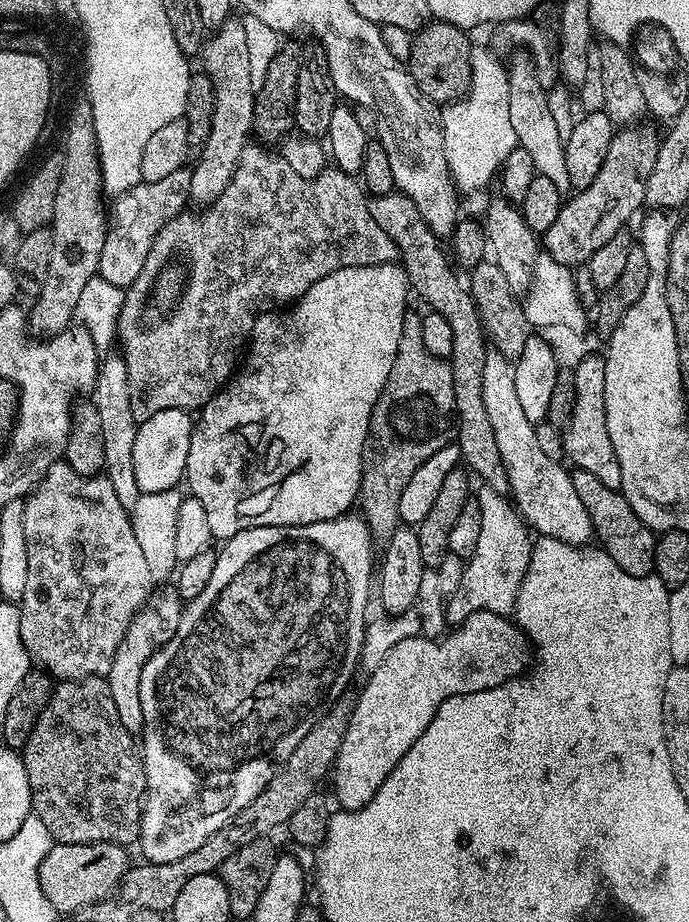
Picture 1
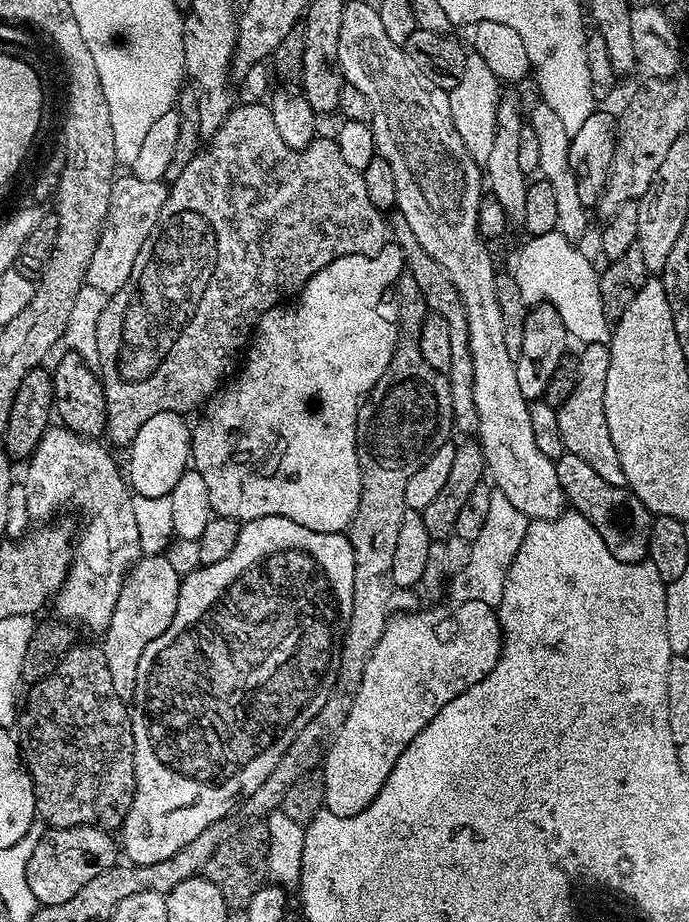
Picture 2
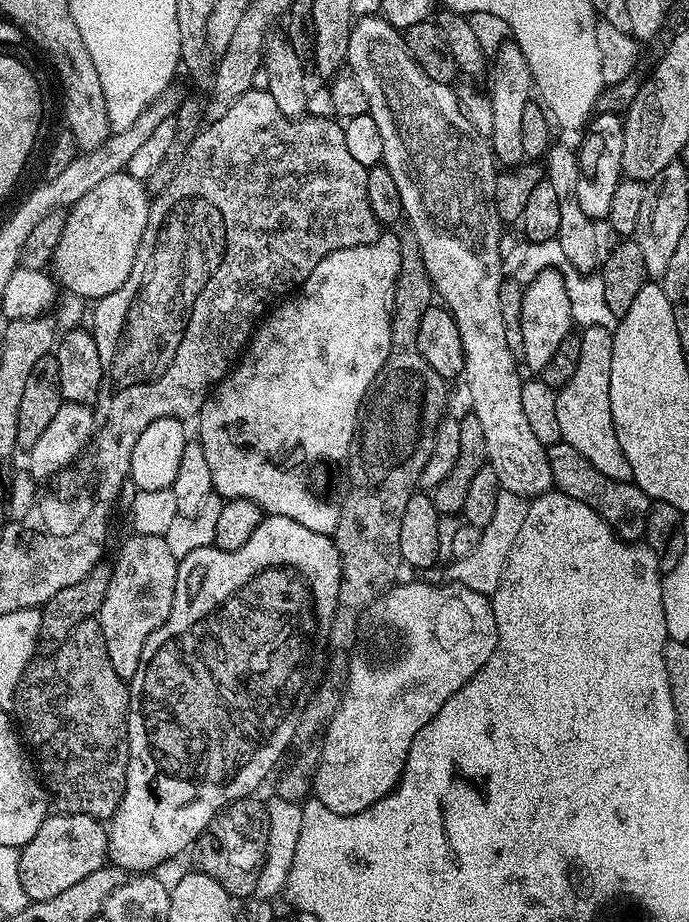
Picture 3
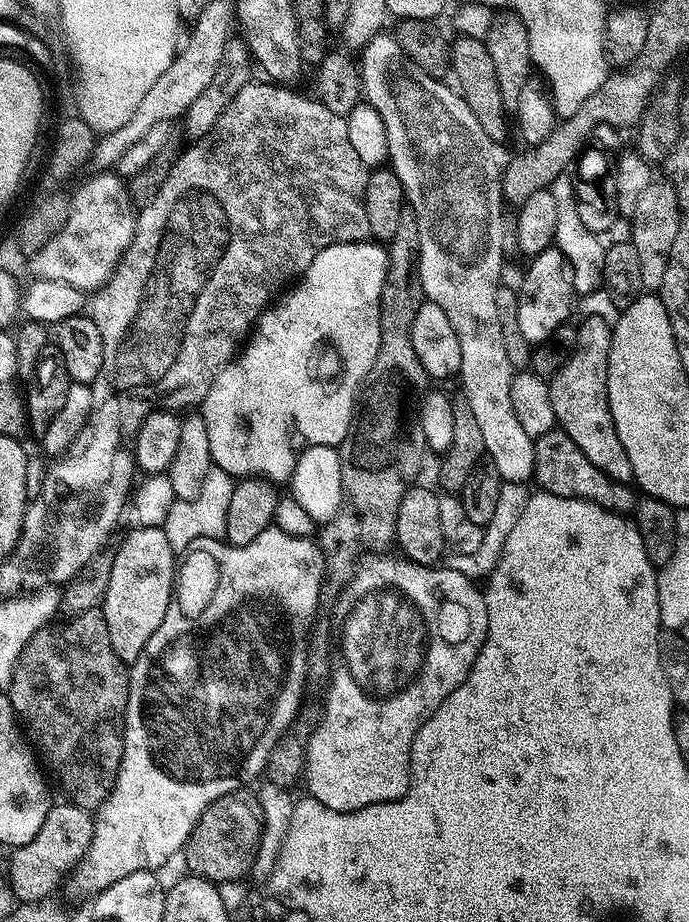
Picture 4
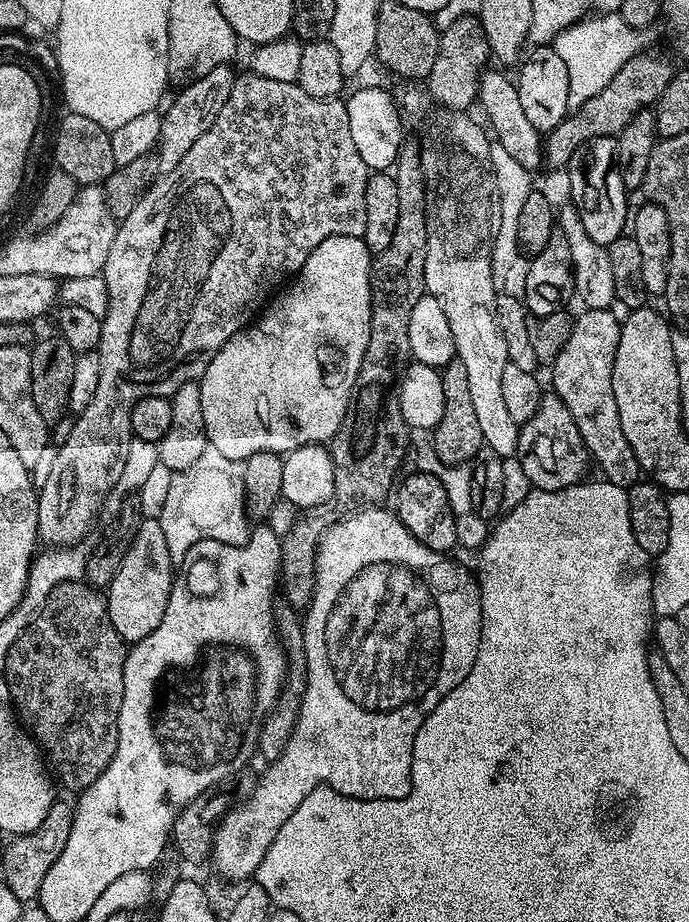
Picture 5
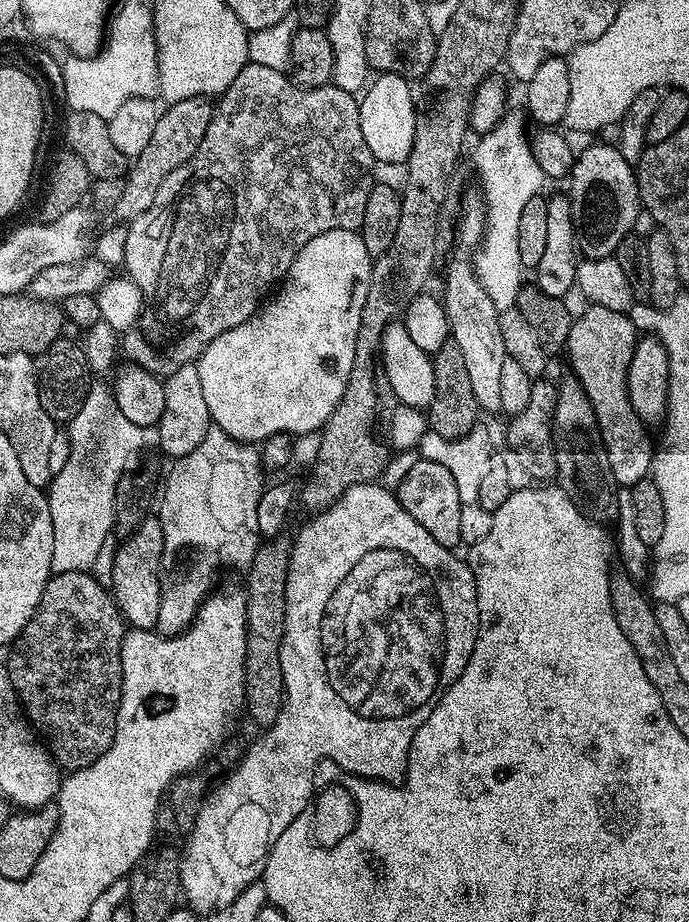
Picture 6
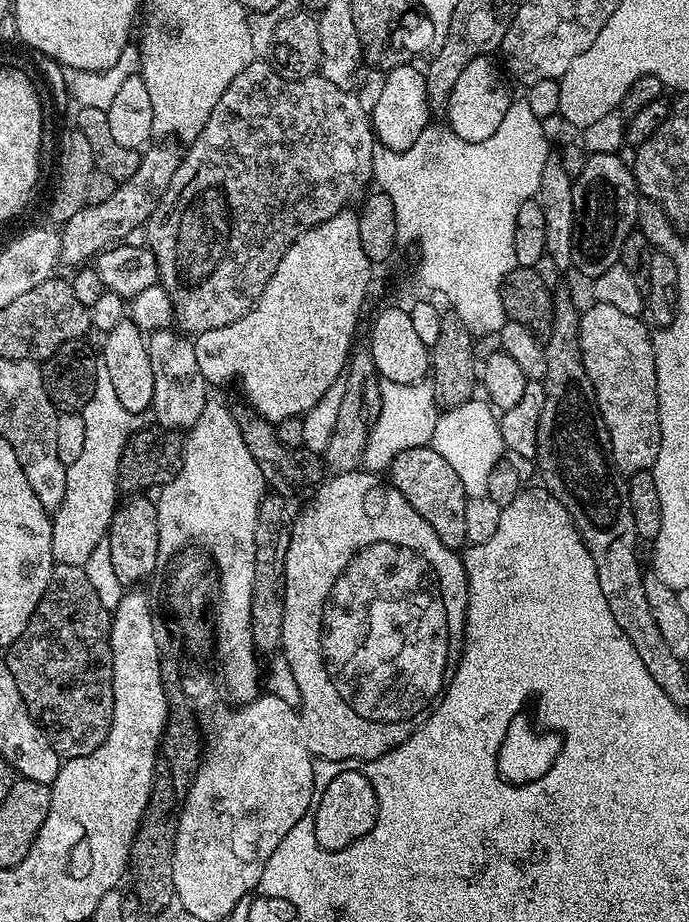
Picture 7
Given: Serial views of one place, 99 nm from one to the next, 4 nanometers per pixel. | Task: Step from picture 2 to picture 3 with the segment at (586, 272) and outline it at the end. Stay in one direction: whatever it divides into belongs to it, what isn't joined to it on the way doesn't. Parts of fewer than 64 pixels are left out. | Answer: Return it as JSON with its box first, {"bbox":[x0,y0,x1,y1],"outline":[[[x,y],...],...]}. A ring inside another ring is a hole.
{"bbox":[499,233,618,329],"outline":[[[503,233],[499,240],[499,258],[501,273],[507,278],[518,281],[522,286],[528,285],[530,281],[545,272],[548,268],[560,271],[566,282],[566,292],[570,297],[571,316],[573,323],[579,327],[602,326],[603,328],[615,329],[618,318],[610,311],[606,303],[605,286],[599,275],[583,274],[569,262],[566,254],[562,251],[559,239],[550,242],[530,243],[519,235]]]}

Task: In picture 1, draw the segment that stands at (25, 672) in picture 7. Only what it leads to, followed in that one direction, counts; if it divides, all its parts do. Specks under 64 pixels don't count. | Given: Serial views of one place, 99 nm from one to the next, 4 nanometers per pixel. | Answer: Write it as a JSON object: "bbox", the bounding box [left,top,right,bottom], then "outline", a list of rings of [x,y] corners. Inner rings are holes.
{"bbox":[22,676,148,846],"outline":[[[88,676],[85,680],[65,680],[57,683],[52,689],[48,705],[38,714],[33,732],[25,742],[22,755],[26,766],[26,778],[30,778],[30,794],[32,795],[32,810],[42,823],[48,827],[53,841],[58,844],[118,844],[121,846],[135,845],[140,839],[142,814],[144,813],[144,798],[148,791],[146,774],[144,773],[144,758],[138,747],[138,740],[133,733],[122,726],[118,718],[118,710],[114,706],[114,698],[110,698],[110,686],[103,676]]]}

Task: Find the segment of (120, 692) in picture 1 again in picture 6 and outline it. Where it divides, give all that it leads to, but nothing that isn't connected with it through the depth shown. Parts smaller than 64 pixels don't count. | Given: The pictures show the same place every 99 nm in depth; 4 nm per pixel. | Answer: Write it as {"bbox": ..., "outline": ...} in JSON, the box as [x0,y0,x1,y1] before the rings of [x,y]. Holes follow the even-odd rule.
{"bbox":[110,514,166,630],"outline":[[[152,514],[141,522],[138,530],[123,537],[122,543],[116,549],[110,591],[121,616],[132,628],[152,630],[156,627],[162,585],[162,576],[159,576],[160,559],[163,556],[166,556],[166,549],[162,526],[159,519]]]}

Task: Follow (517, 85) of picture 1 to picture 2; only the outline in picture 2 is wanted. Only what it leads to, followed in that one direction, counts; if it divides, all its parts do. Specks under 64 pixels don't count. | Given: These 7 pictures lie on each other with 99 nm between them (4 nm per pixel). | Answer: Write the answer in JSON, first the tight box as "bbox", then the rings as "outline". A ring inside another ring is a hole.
{"bbox":[530,103,601,258],"outline":[[[537,103],[537,108],[530,112],[530,127],[538,138],[538,162],[540,163],[539,175],[554,186],[554,195],[558,201],[558,222],[556,231],[561,232],[572,245],[575,245],[582,255],[596,258],[601,255],[599,227],[592,228],[592,220],[588,217],[589,209],[578,198],[578,182],[574,182],[574,170],[570,166],[570,142],[572,137],[570,129],[562,126],[562,118],[550,110],[546,103]]]}

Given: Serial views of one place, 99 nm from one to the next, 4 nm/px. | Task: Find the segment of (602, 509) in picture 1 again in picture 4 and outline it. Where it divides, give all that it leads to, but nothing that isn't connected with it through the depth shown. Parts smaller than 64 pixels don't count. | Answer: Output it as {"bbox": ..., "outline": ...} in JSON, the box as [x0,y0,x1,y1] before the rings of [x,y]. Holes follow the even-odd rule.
{"bbox":[532,430,637,514],"outline":[[[553,430],[535,437],[534,443],[536,449],[532,474],[535,483],[540,483],[537,485],[543,491],[559,496],[573,496],[579,500],[589,500],[621,514],[631,513],[635,509],[637,493],[629,485],[617,484],[615,480],[602,474],[602,470],[598,470],[598,466],[594,466],[594,462],[590,462],[590,458],[586,458],[582,450],[578,450],[578,446],[574,444],[574,438],[559,430]]]}

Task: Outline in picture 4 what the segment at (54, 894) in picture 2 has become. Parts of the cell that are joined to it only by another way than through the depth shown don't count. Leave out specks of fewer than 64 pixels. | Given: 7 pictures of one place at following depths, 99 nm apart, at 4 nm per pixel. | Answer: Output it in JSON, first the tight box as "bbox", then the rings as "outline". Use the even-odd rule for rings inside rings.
{"bbox":[8,802,92,904],"outline":[[[63,802],[64,804],[53,803],[46,814],[46,822],[42,822],[42,826],[38,826],[38,834],[34,834],[34,838],[30,838],[30,842],[26,842],[22,846],[11,849],[12,857],[8,860],[8,880],[12,883],[12,892],[15,898],[21,904],[29,904],[30,902],[38,902],[39,900],[49,899],[53,895],[52,892],[60,883],[65,883],[66,877],[75,869],[80,860],[86,853],[92,841],[92,821],[89,809],[80,808],[77,804],[71,802]]]}

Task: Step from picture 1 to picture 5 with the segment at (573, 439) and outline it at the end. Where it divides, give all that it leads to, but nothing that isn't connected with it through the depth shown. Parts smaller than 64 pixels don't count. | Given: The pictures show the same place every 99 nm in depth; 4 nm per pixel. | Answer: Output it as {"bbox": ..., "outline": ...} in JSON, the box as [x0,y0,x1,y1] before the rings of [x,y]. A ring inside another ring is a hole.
{"bbox":[550,308,642,490],"outline":[[[584,308],[581,311],[581,316],[578,315],[572,321],[572,329],[570,330],[570,339],[566,341],[566,346],[562,346],[562,354],[558,354],[558,358],[550,365],[550,372],[552,372],[552,384],[550,384],[551,391],[556,393],[558,398],[562,398],[562,402],[566,402],[566,407],[569,408],[570,414],[574,417],[574,426],[578,426],[578,434],[582,434],[582,442],[584,443],[587,455],[593,456],[596,459],[596,464],[601,468],[603,479],[609,480],[611,484],[618,485],[619,488],[625,490],[632,487],[641,479],[642,473],[640,471],[640,463],[638,458],[634,458],[634,450],[630,450],[630,442],[626,442],[626,434],[622,434],[622,422],[618,422],[618,402],[614,402],[614,358],[618,350],[618,340],[620,338],[621,321],[614,316],[614,314],[606,308]]]}

